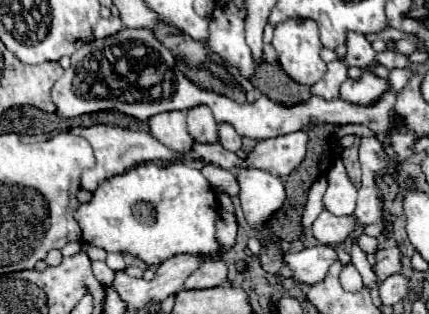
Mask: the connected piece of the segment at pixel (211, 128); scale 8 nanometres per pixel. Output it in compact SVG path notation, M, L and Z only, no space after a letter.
M199 105L191 111L187 111L187 127L189 135L197 143L217 143L217 123L211 115L211 109L205 105Z

